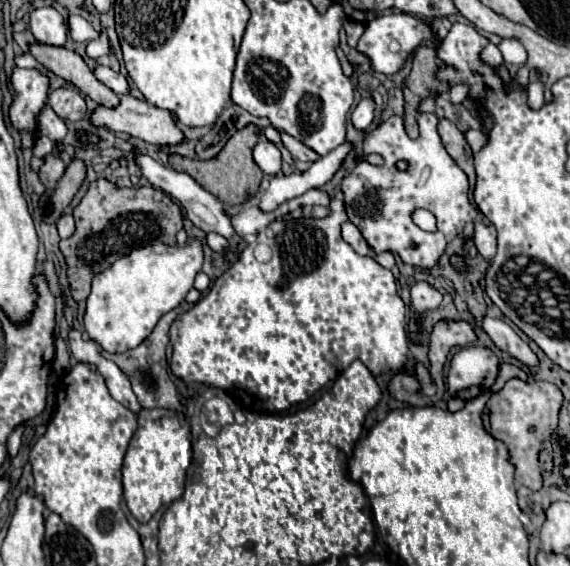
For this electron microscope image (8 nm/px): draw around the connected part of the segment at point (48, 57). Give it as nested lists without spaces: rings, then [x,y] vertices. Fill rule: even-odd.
[[[33,44],[31,54],[45,68],[65,78],[67,82],[71,82],[75,88],[79,88],[85,96],[93,98],[95,102],[107,108],[113,108],[115,104],[119,104],[119,96],[115,96],[115,92],[111,92],[105,84],[99,84],[99,80],[95,80],[93,72],[89,70],[89,66],[83,62],[83,58],[77,52],[67,50],[67,48],[51,48],[45,44]]]

